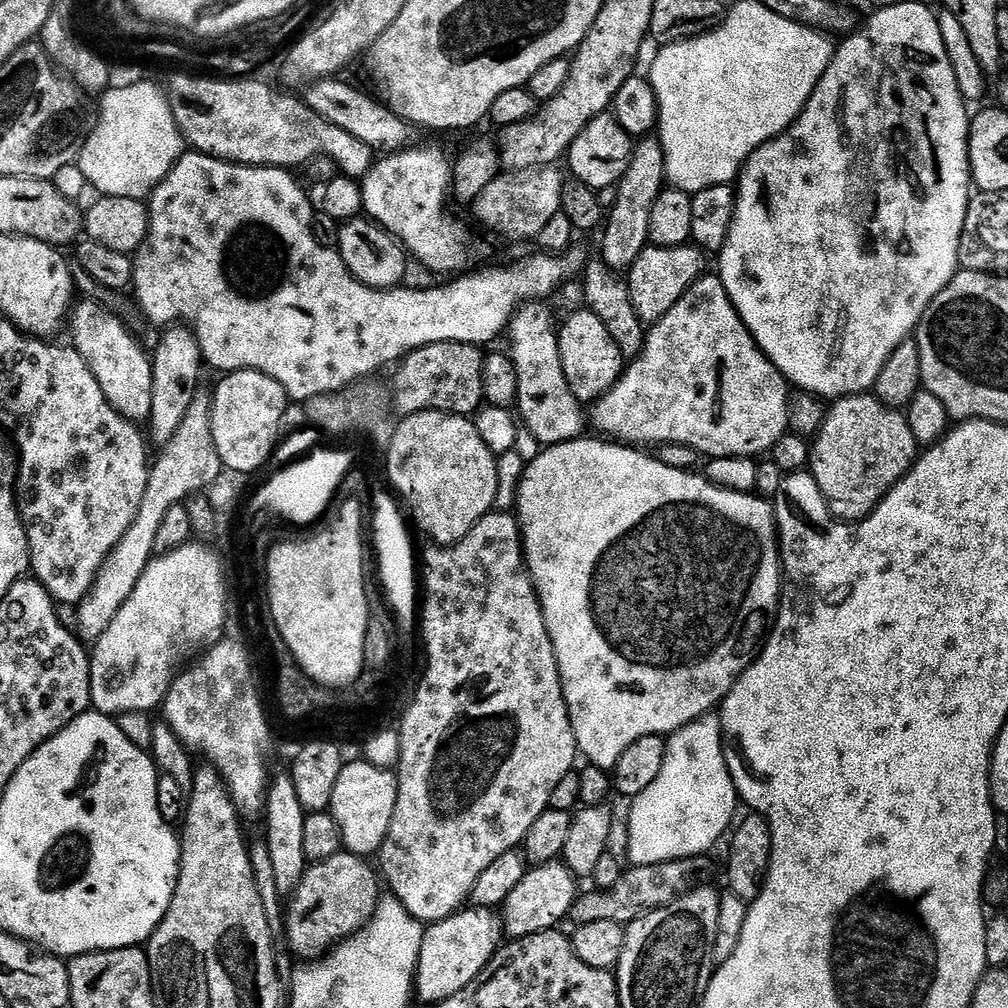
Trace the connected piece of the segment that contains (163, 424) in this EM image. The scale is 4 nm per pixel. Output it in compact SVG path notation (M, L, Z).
M168 330L164 337L160 340L160 345L156 348L156 356L151 357L152 361L152 378L151 378L151 414L148 417L150 423L151 438L158 443L158 446L163 446L169 443L174 435L177 433L178 428L187 413L188 406L191 403L194 392L188 389L188 383L199 374L200 368L202 369L202 357L200 355L200 345L196 343L195 335L191 331L184 330L185 332L172 332L176 330Z

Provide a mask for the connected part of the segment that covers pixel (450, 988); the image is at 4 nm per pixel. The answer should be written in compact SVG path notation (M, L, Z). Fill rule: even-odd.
M475 906L469 907L467 910L461 910L456 915L440 920L436 924L427 925L422 950L418 958L418 966L416 967L415 999L417 1001L421 1000L422 1003L428 1004L428 1006L434 1006L438 1002L458 994L466 986L470 986L470 982L474 982L474 978L478 978L481 970L496 955L497 948L501 947L500 932L502 936L501 917L491 908L478 908Z

